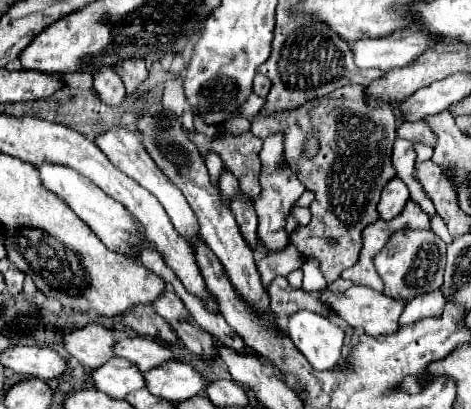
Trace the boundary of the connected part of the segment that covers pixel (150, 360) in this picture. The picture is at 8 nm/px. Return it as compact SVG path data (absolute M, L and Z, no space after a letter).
M149 337L119 339L113 345L113 351L117 357L123 357L123 359L129 359L131 363L135 363L139 371L149 371L149 369L173 359L171 347L167 347L159 341L153 341Z

